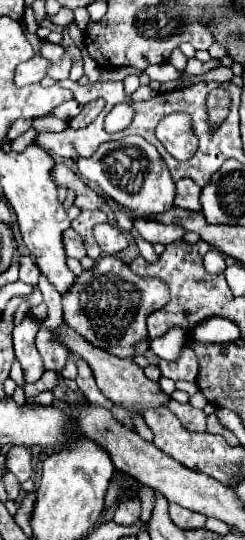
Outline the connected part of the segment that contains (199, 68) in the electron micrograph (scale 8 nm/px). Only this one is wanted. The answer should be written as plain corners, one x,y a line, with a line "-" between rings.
192,57
187,61
187,67
185,67
183,73
187,73
187,75
203,75
203,73
207,73
209,69
213,69
217,65
219,65
219,61
215,61
215,59
207,61
207,63
201,63
199,59

